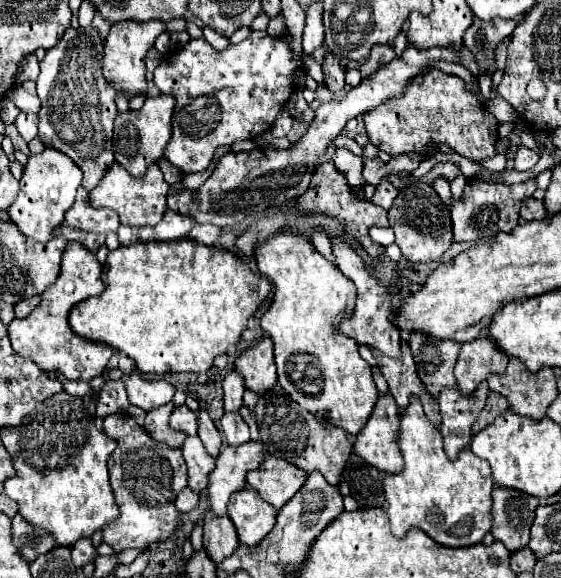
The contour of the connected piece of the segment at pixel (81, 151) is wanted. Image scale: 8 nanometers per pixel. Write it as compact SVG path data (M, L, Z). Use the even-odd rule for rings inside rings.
M70 28L62 36L60 44L46 52L40 62L42 72L36 80L38 96L42 100L38 112L38 138L44 146L60 150L78 164L84 172L82 186L86 190L94 190L114 164L112 122L118 110L114 104L116 92L102 76L102 50L104 44L94 28ZM74 72L80 72L80 80L74 80Z

